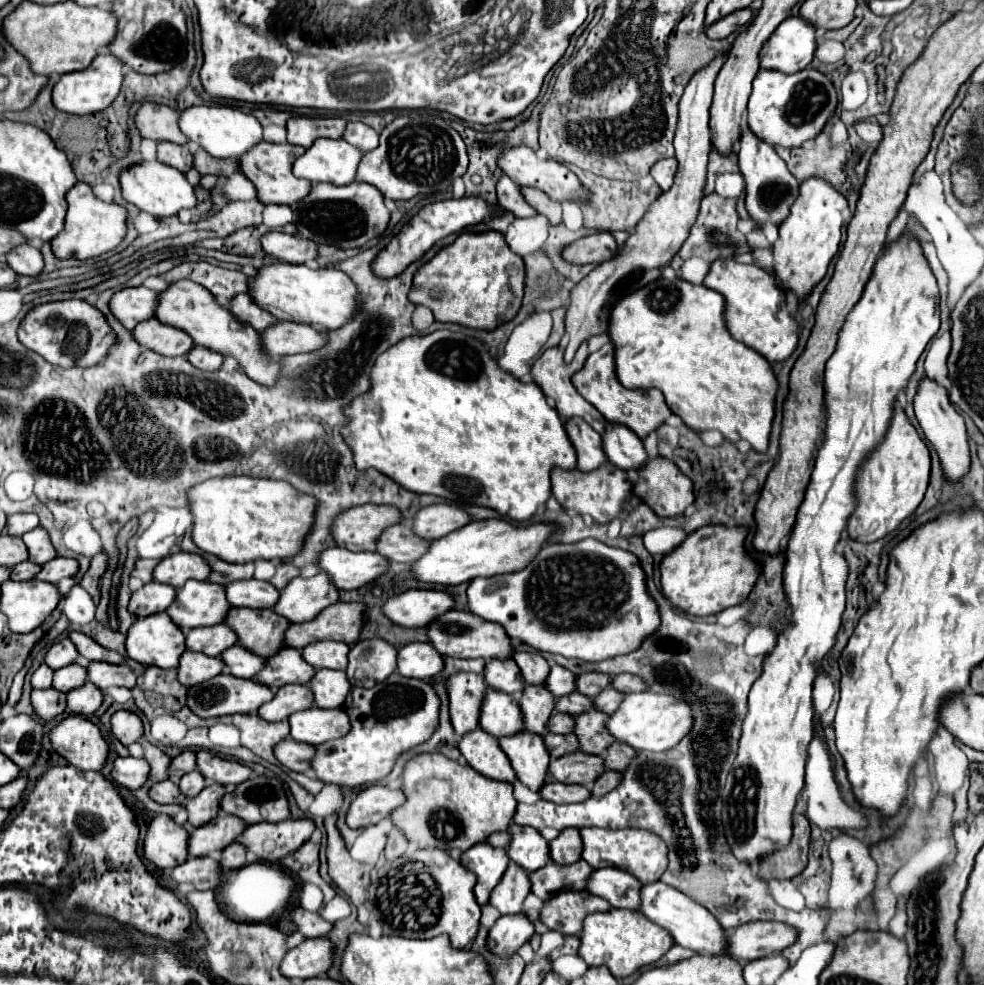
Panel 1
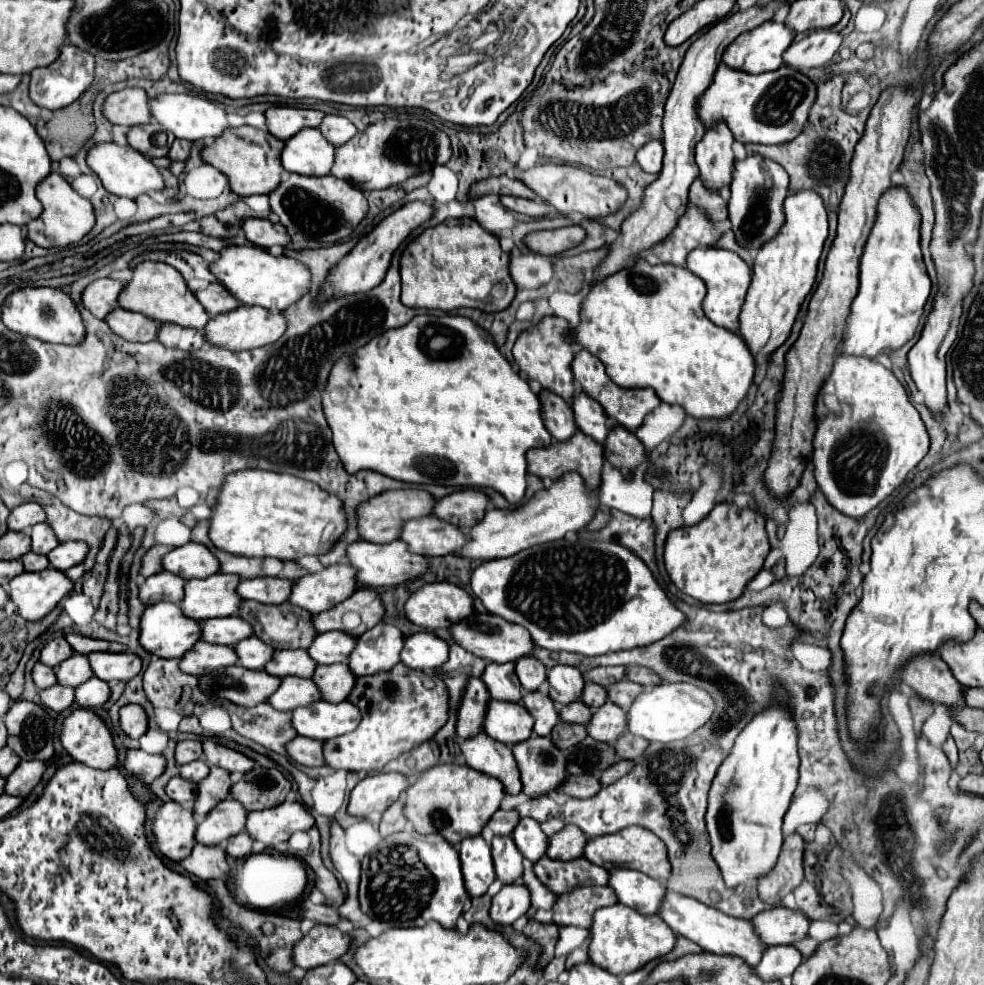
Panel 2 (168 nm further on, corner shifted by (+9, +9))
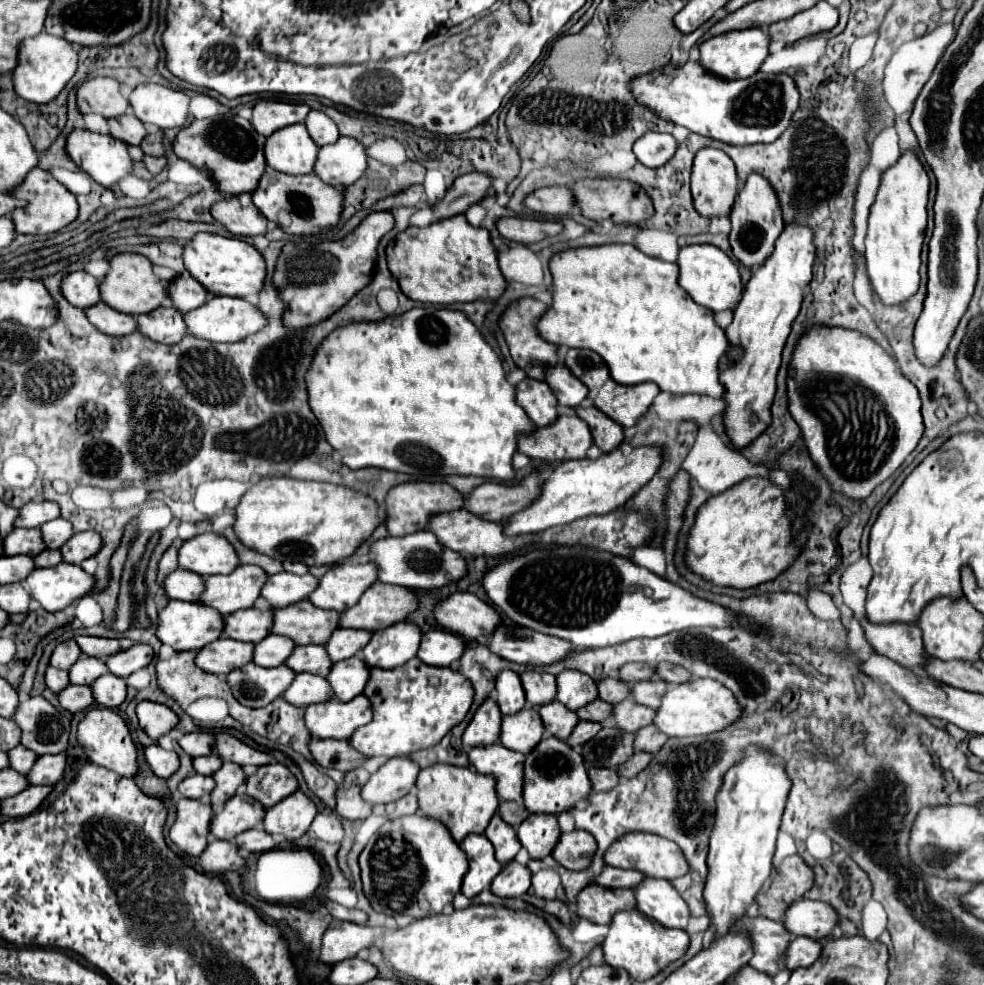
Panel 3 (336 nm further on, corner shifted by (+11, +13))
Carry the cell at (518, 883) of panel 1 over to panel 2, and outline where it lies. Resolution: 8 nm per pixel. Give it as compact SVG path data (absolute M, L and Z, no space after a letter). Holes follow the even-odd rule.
M495 835L491 839L491 851L493 851L497 879L503 885L519 881L523 875L523 863L521 863L523 855L519 853L519 849L515 849L513 837L511 835L505 835L505 837Z

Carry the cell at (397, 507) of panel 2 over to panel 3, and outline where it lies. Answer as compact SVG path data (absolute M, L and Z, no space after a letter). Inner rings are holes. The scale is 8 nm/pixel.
M427 481L401 483L391 487L385 497L385 527L389 535L403 537L415 531L423 531L429 515L453 511L453 509L459 509L461 505L463 505L463 497L447 483L427 483Z

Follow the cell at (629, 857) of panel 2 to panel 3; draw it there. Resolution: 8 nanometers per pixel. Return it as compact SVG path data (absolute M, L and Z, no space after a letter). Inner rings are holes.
M633 831L627 833L623 837L619 837L603 855L605 863L611 867L619 867L619 869L637 869L647 877L657 877L657 879L677 879L681 875L687 873L687 861L681 853L681 849L669 841L663 839L659 835L651 835L651 833L643 833L643 831Z

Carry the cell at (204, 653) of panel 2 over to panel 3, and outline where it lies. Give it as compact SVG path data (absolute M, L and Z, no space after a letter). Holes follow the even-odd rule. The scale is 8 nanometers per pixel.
M219 637L217 641L205 645L197 651L195 665L207 673L227 675L229 671L249 663L253 657L253 645Z

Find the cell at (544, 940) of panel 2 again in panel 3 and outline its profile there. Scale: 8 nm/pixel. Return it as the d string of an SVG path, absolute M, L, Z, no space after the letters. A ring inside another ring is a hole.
M525 895L523 899L525 899L527 903L531 903L533 907L537 907L537 909L541 909L541 911L547 911L547 913L551 913L551 915L555 915L555 917L569 917L565 903L561 903L559 899L555 899L555 901L545 901L545 899L539 899L539 897L533 897L533 895Z

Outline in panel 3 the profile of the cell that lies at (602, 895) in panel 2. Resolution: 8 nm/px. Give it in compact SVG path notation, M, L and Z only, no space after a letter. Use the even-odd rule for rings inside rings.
M587 885L577 895L577 915L591 923L609 925L617 911L635 907L631 889L605 889L601 885Z

